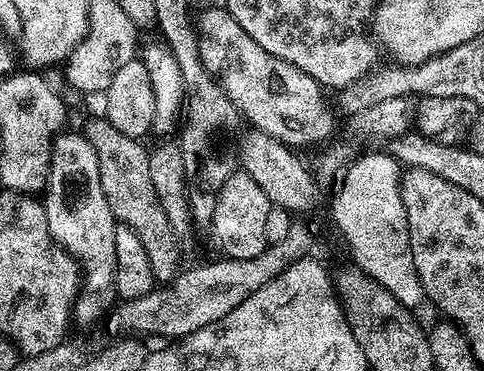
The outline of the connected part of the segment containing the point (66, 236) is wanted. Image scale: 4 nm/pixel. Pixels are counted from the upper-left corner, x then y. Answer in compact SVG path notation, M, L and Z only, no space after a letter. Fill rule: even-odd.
M61 131L52 141L48 182L44 185L42 203L50 234L57 244L75 257L82 271L82 289L74 309L75 323L92 324L114 304L114 234L118 225L110 210L110 202L106 202L106 194L102 194L102 178L98 178L98 154L94 146L87 135L80 133L79 136L68 131Z

